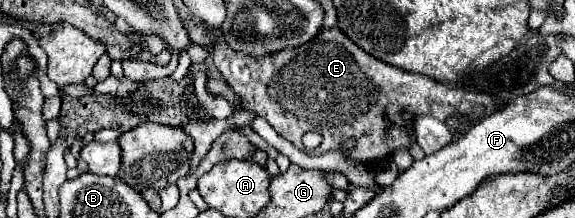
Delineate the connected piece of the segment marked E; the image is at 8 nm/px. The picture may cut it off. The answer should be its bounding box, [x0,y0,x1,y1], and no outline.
[213,27,501,165]

